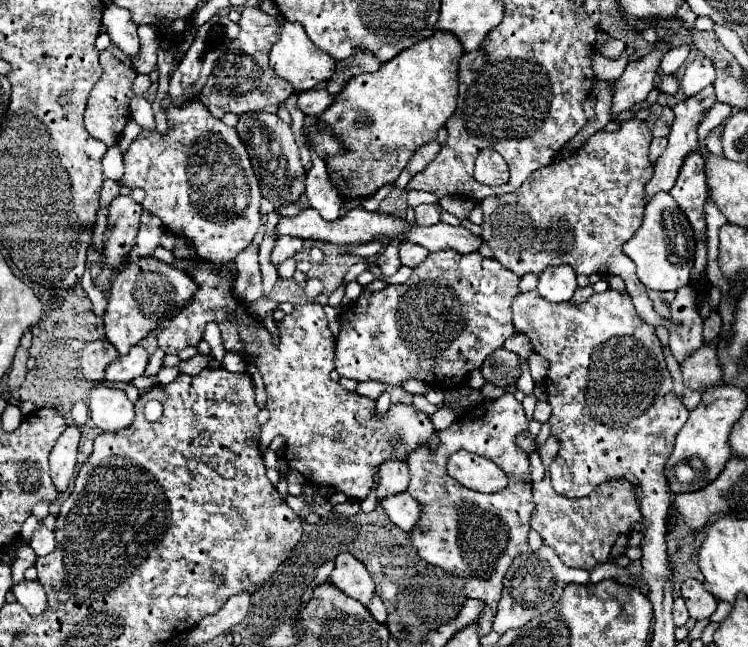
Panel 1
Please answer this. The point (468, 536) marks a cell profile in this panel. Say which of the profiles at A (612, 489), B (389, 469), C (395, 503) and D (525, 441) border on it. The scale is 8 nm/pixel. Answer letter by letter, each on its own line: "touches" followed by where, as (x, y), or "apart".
A: touches (535, 506)
B: touches (408, 473)
C: touches (419, 509)
D: touches (518, 445)

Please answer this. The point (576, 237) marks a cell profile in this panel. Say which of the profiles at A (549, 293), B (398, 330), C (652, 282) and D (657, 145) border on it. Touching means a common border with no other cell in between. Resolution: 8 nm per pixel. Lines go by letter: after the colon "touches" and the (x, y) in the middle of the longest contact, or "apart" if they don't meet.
A: touches (560, 264)
B: touches (505, 267)
C: touches (627, 254)
D: touches (648, 152)

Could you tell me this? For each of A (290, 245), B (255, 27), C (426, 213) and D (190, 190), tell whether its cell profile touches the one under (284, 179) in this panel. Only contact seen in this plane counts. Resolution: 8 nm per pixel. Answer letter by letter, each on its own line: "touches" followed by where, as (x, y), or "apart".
A: apart
B: touches (250, 111)
C: apart
D: touches (250, 159)

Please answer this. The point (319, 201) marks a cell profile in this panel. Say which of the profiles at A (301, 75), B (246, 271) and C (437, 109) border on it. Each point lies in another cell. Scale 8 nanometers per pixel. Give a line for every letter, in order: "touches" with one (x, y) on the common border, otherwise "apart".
A: apart
B: apart
C: touches (331, 181)

